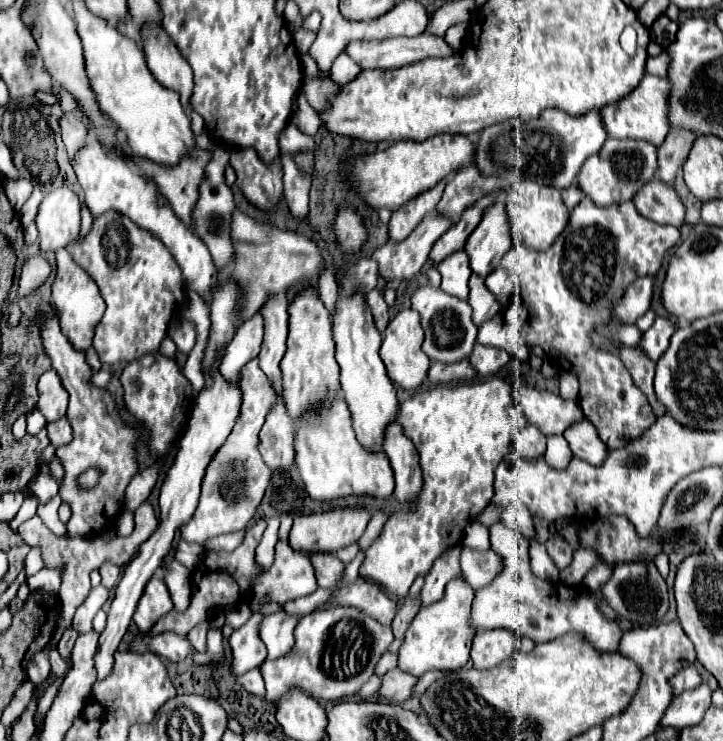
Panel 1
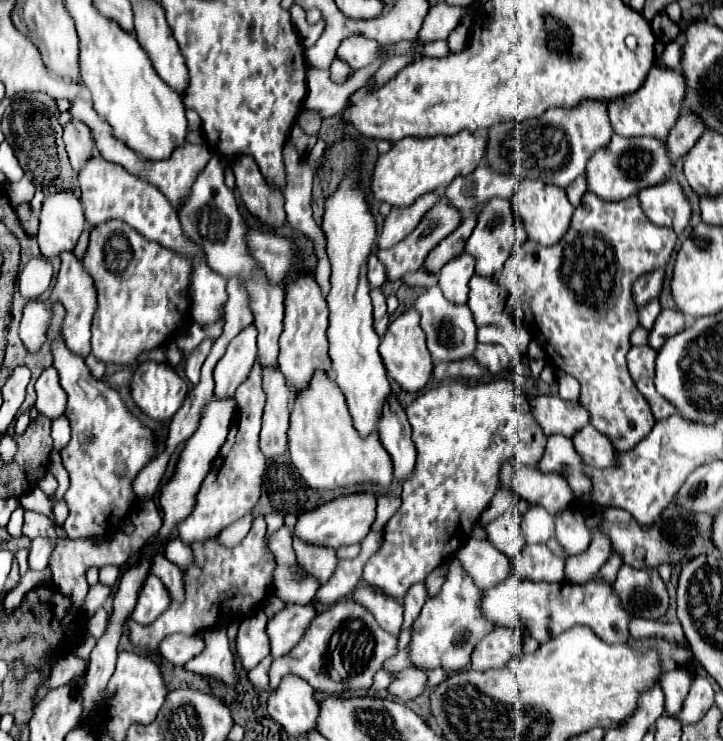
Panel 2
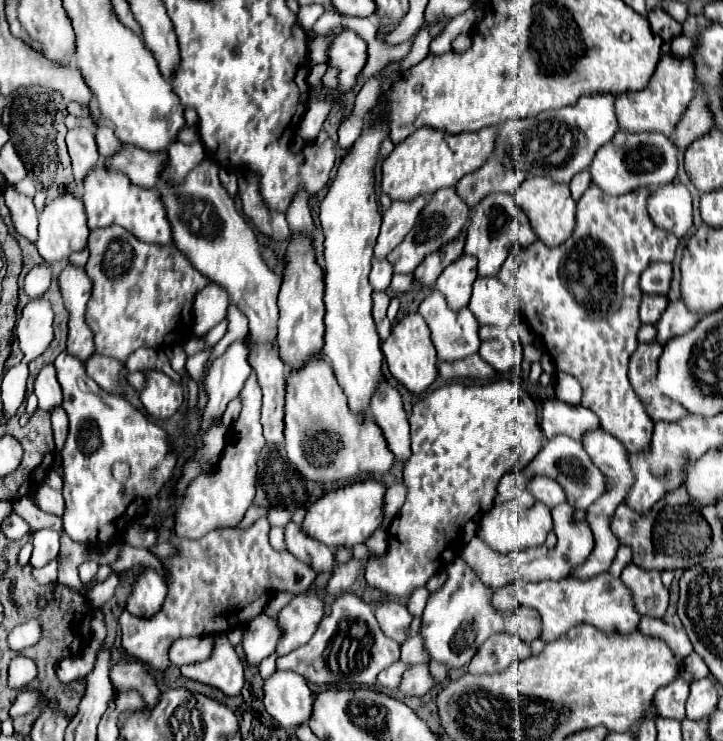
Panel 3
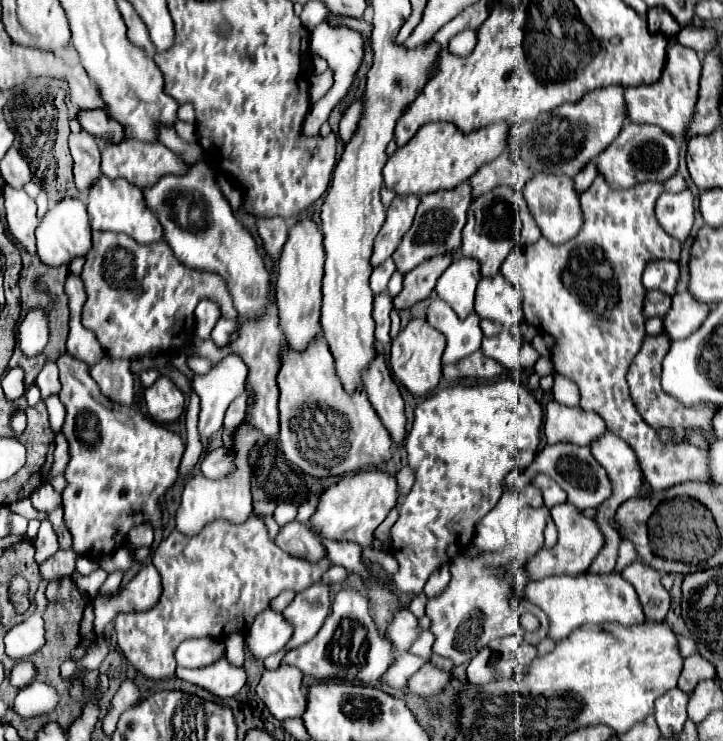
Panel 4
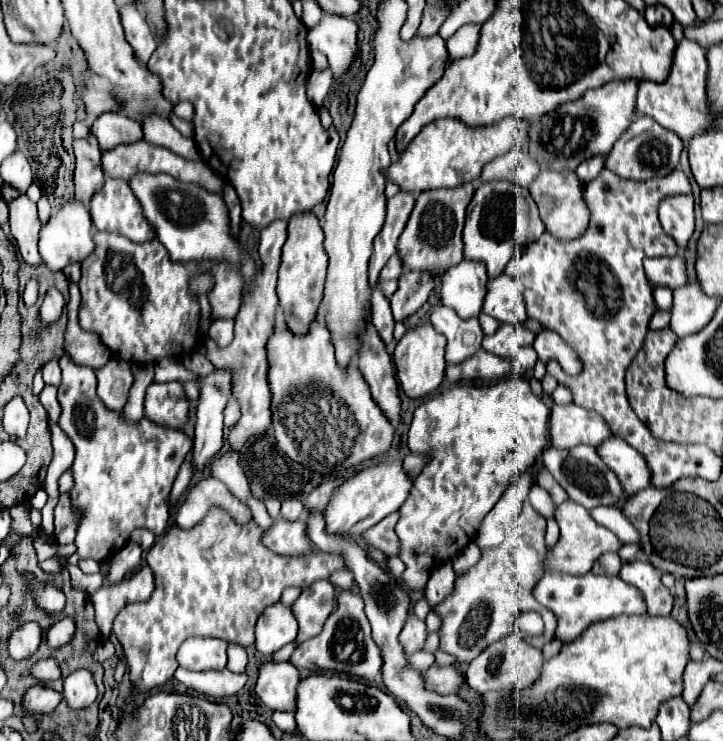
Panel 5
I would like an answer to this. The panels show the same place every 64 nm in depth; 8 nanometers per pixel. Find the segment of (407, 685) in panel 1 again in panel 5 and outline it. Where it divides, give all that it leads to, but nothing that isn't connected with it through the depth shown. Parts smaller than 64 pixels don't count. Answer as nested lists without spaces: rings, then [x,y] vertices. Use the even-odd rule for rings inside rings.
[[[432,666],[424,672],[428,690],[436,690],[438,694],[454,694],[464,684],[464,676],[456,666]]]

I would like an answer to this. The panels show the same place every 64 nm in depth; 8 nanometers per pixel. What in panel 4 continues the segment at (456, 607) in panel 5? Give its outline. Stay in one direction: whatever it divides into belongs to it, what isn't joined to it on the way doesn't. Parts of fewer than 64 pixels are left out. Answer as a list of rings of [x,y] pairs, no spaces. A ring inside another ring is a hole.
[[[530,508],[526,512],[524,526],[520,528],[520,534],[514,542],[508,542],[504,550],[500,552],[484,552],[478,558],[464,560],[456,558],[456,562],[450,564],[452,580],[444,594],[438,598],[432,598],[426,606],[426,616],[432,620],[432,634],[436,636],[436,642],[432,650],[440,656],[450,658],[454,664],[468,664],[480,648],[484,648],[494,638],[504,638],[508,634],[522,632],[520,616],[524,612],[532,612],[540,620],[540,630],[534,634],[522,632],[524,640],[530,644],[538,644],[548,636],[548,616],[532,602],[528,602],[520,590],[530,582],[526,562],[540,552],[542,548],[542,512],[548,512],[548,508],[534,510]],[[516,564],[514,574],[506,574],[506,570]]]

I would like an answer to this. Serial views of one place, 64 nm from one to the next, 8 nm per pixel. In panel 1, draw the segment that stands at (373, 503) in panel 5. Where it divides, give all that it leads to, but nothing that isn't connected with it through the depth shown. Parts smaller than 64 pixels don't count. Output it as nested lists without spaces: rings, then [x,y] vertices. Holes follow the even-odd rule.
[[[346,506],[332,508],[326,512],[314,512],[308,516],[294,518],[294,526],[290,530],[290,544],[298,552],[336,552],[348,544],[354,544],[364,534],[370,522],[370,510],[364,506]]]

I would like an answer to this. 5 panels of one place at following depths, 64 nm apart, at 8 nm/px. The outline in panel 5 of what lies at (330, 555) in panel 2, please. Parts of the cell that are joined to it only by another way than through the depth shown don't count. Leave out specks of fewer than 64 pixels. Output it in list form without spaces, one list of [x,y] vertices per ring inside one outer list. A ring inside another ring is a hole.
[[[278,518],[268,530],[264,530],[262,544],[268,550],[282,556],[302,554],[304,550],[310,550],[310,540],[306,536],[306,522]]]

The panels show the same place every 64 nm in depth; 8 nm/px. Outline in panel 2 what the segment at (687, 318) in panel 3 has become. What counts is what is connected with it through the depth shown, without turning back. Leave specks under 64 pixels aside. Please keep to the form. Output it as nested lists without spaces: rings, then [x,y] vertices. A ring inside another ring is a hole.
[[[668,308],[668,310],[662,310],[660,316],[656,318],[654,322],[654,328],[650,332],[650,338],[648,338],[648,344],[654,348],[654,350],[660,350],[660,346],[664,346],[666,338],[670,338],[672,334],[678,334],[680,330],[686,328],[686,316],[680,314],[680,310],[676,308]]]

